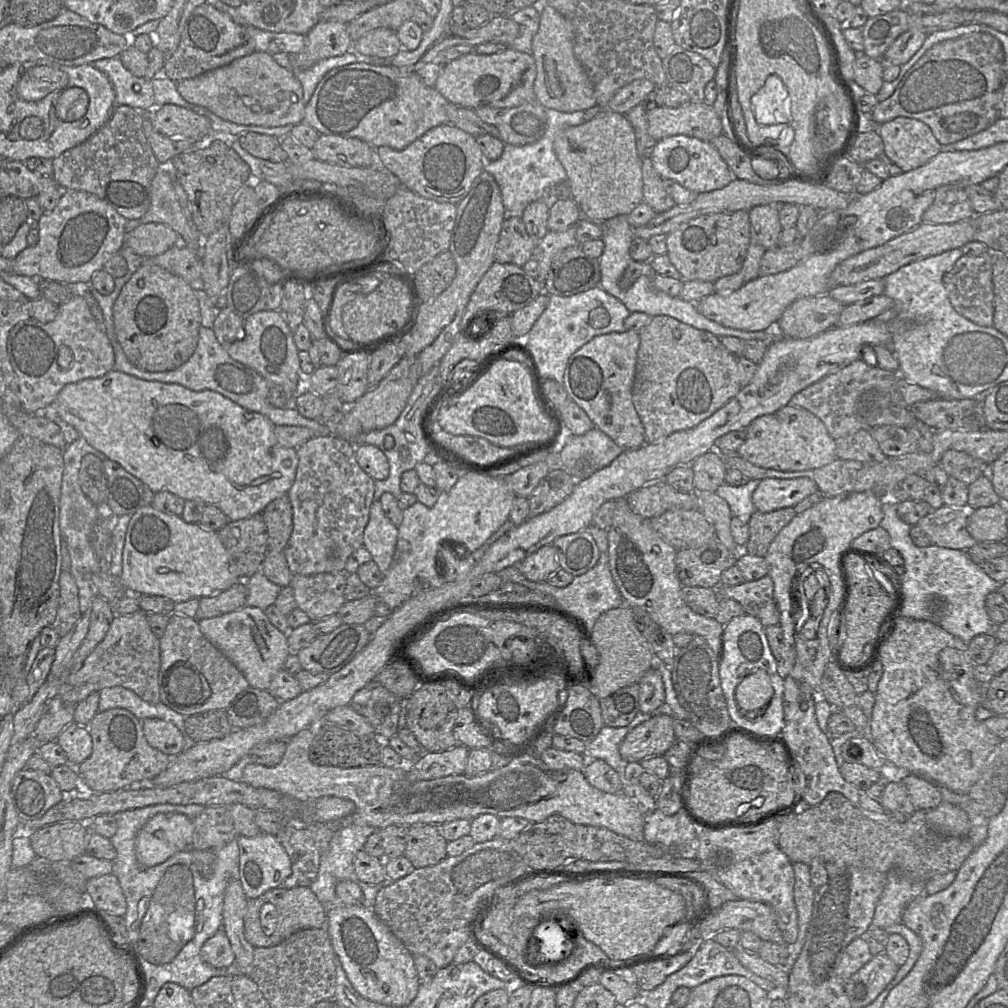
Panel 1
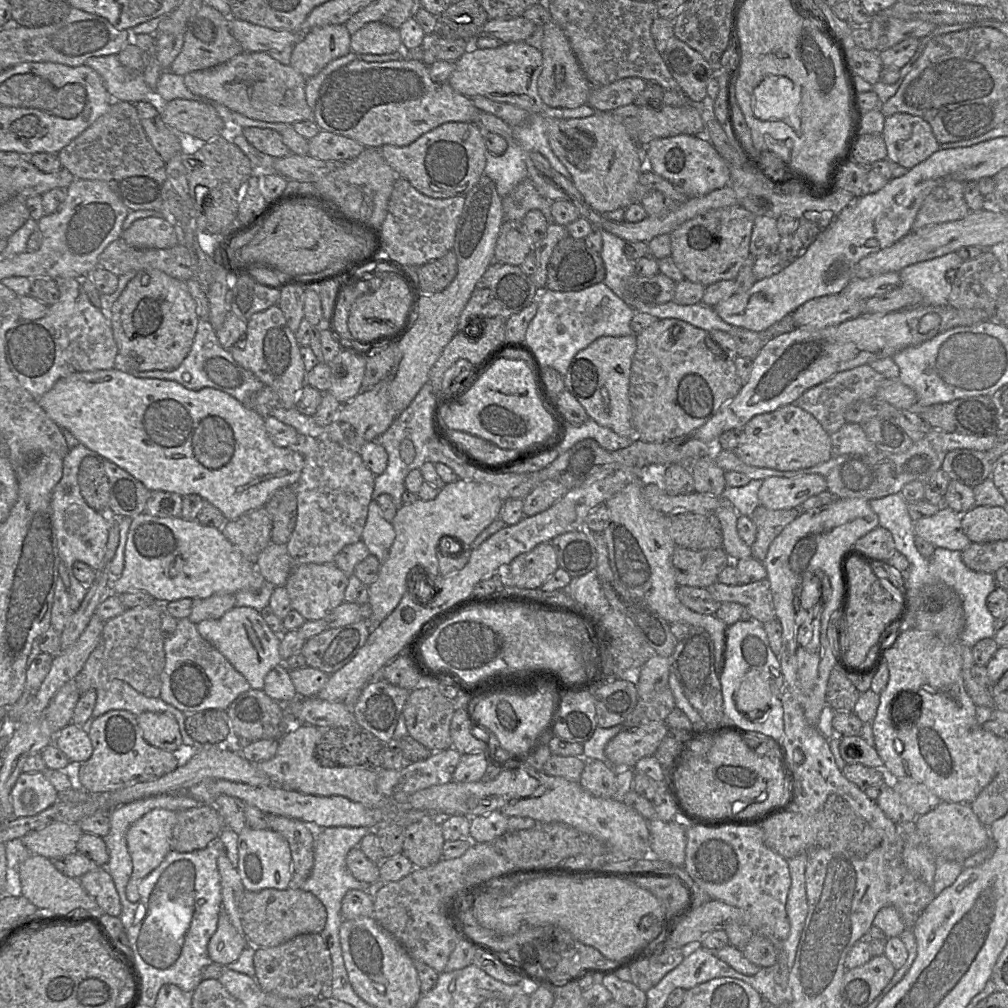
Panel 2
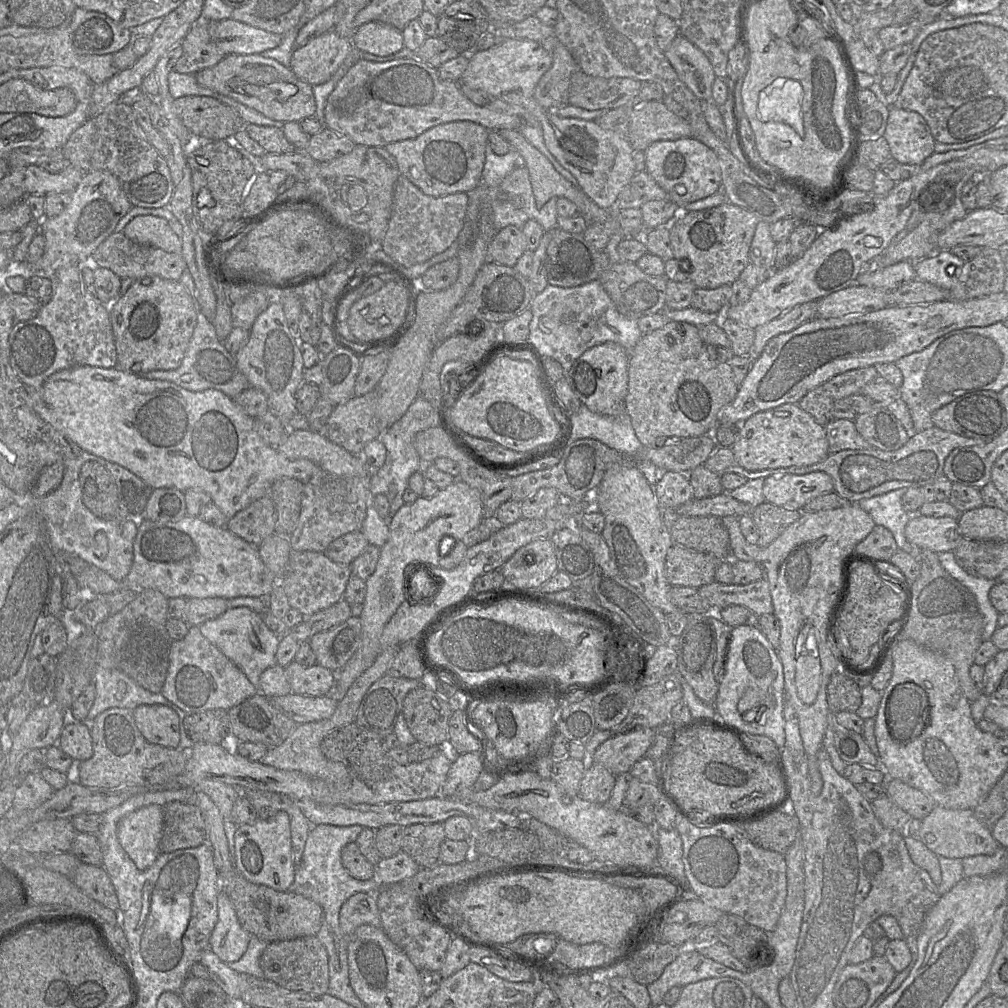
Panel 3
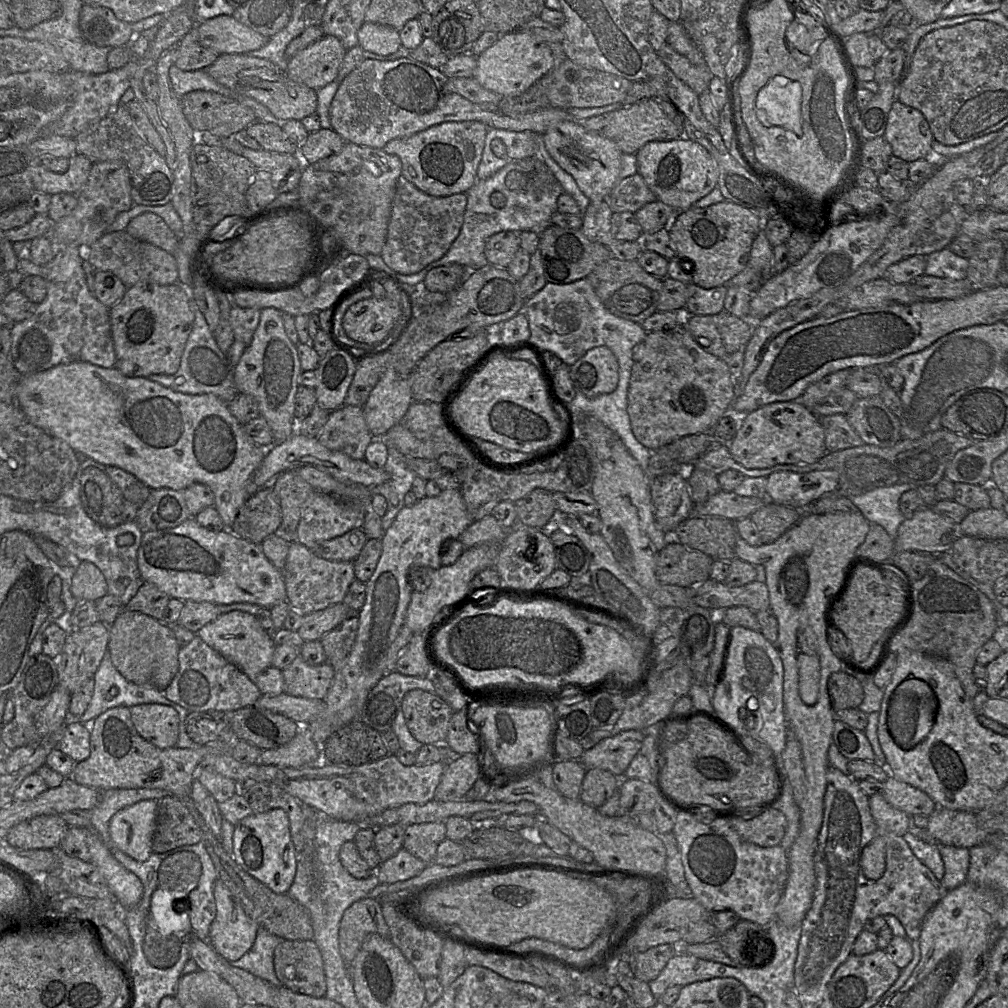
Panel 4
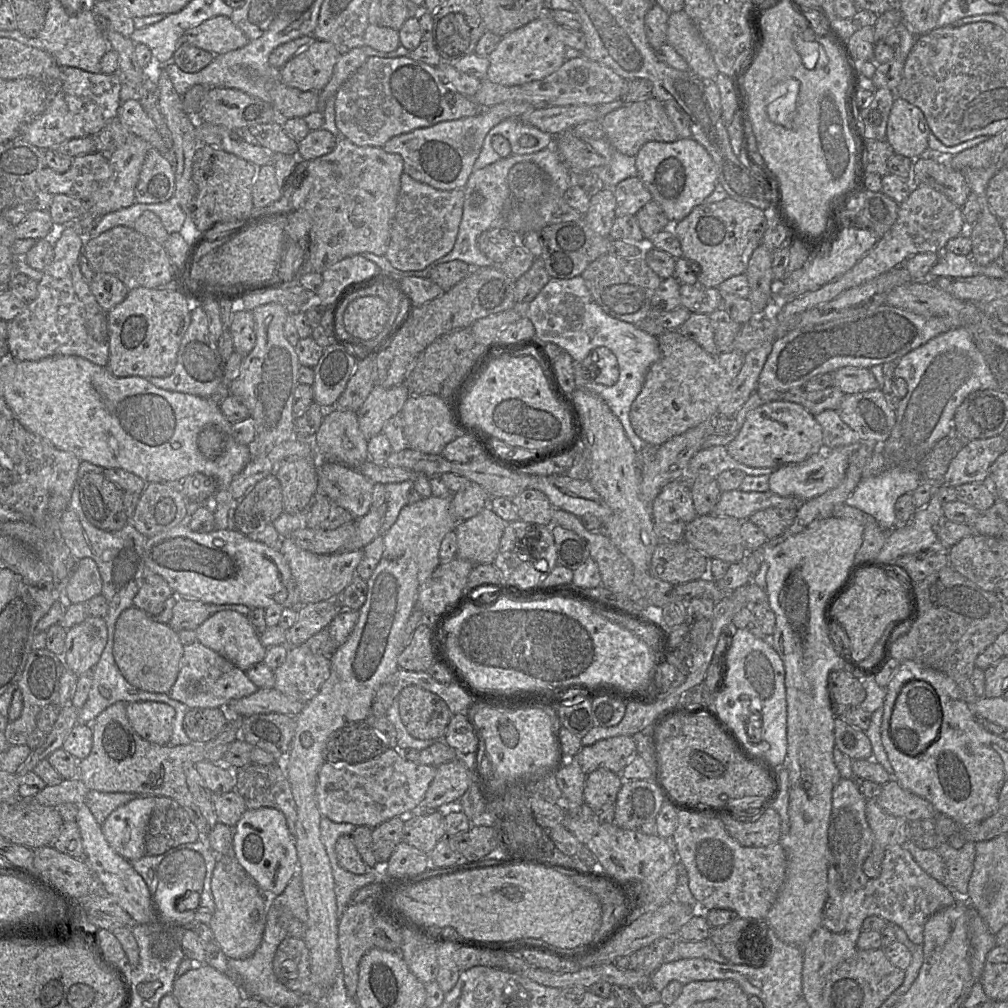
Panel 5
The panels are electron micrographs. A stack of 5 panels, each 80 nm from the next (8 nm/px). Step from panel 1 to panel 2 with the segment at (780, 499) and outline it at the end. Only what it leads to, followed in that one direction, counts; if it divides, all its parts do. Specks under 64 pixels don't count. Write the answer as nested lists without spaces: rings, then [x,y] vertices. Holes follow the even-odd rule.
[[[819,474],[791,478],[771,476],[763,479],[758,499],[760,505],[770,510],[791,509],[825,490],[826,480]]]

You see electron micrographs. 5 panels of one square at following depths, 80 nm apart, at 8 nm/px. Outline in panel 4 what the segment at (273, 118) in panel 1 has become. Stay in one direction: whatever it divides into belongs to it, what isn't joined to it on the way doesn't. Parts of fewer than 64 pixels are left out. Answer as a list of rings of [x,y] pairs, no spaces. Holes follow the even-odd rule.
[[[224,54],[205,70],[216,82],[258,101],[278,119],[301,121],[316,113],[316,91],[294,82],[288,77],[286,71],[282,71],[268,60],[246,54]]]

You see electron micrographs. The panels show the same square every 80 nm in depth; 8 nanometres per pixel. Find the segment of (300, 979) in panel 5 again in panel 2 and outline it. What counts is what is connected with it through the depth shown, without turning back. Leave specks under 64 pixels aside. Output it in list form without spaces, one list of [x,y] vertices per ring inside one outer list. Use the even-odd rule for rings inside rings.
[[[320,933],[301,934],[278,946],[259,948],[253,962],[254,978],[264,992],[293,999],[332,997],[332,959]]]

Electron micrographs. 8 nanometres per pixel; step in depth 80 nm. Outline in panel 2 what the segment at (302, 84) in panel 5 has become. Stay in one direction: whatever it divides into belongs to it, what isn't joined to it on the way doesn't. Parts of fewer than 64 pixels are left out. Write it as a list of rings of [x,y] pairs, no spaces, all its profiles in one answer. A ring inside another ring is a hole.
[[[345,25],[311,29],[294,45],[290,66],[305,78],[314,77],[328,63],[352,51],[351,36]]]

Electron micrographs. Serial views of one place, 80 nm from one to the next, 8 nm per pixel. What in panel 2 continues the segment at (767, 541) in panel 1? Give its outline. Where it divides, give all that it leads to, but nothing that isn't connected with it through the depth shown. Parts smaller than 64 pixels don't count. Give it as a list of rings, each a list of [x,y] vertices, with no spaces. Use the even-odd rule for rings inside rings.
[[[759,505],[750,515],[756,527],[756,538],[750,546],[751,554],[763,562],[773,540],[799,515],[799,509],[770,510]]]

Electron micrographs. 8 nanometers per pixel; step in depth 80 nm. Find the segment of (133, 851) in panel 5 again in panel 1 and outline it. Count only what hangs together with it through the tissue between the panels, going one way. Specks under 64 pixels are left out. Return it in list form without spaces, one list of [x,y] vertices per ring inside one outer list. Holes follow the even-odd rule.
[[[157,814],[140,830],[135,844],[140,866],[152,867],[191,847],[192,819],[183,814]]]

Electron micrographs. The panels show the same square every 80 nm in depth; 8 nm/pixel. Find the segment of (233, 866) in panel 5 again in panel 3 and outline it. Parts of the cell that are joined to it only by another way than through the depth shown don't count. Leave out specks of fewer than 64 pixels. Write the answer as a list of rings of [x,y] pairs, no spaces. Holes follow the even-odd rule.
[[[224,890],[218,894],[217,906],[218,920],[210,935],[209,948],[223,962],[238,961],[252,935],[241,926],[233,902]]]

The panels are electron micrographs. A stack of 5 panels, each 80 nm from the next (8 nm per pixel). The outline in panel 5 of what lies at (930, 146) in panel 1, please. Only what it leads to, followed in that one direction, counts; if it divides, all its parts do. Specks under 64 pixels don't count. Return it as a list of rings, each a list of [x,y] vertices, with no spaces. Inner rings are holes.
[[[895,96],[885,135],[894,153],[913,160],[920,157],[928,148],[929,133],[930,129],[921,110]]]

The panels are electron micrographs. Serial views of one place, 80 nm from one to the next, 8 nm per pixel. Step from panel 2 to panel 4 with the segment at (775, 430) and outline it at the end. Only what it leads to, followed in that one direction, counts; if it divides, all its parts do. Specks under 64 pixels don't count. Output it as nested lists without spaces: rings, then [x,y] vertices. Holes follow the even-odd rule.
[[[800,400],[772,402],[744,414],[728,448],[732,458],[748,469],[781,464],[809,465],[827,453],[820,418]]]

